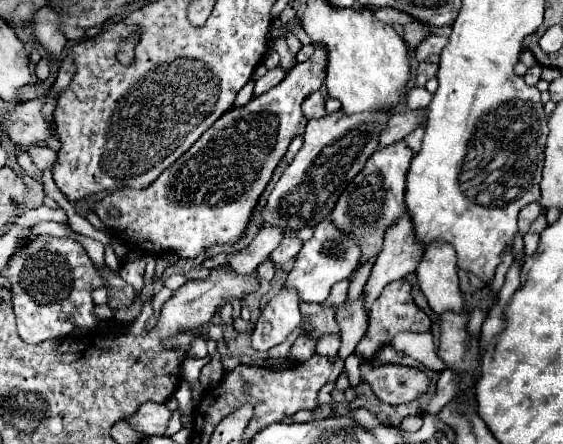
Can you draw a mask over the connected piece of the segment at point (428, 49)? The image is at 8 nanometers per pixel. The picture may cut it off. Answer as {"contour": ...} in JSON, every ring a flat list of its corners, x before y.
{"contour":[[431,33,425,41,421,41,421,45,417,45,415,49,415,59,421,61,431,61,431,63,439,63,439,55,443,51,443,45,447,43,447,37,435,35]]}

